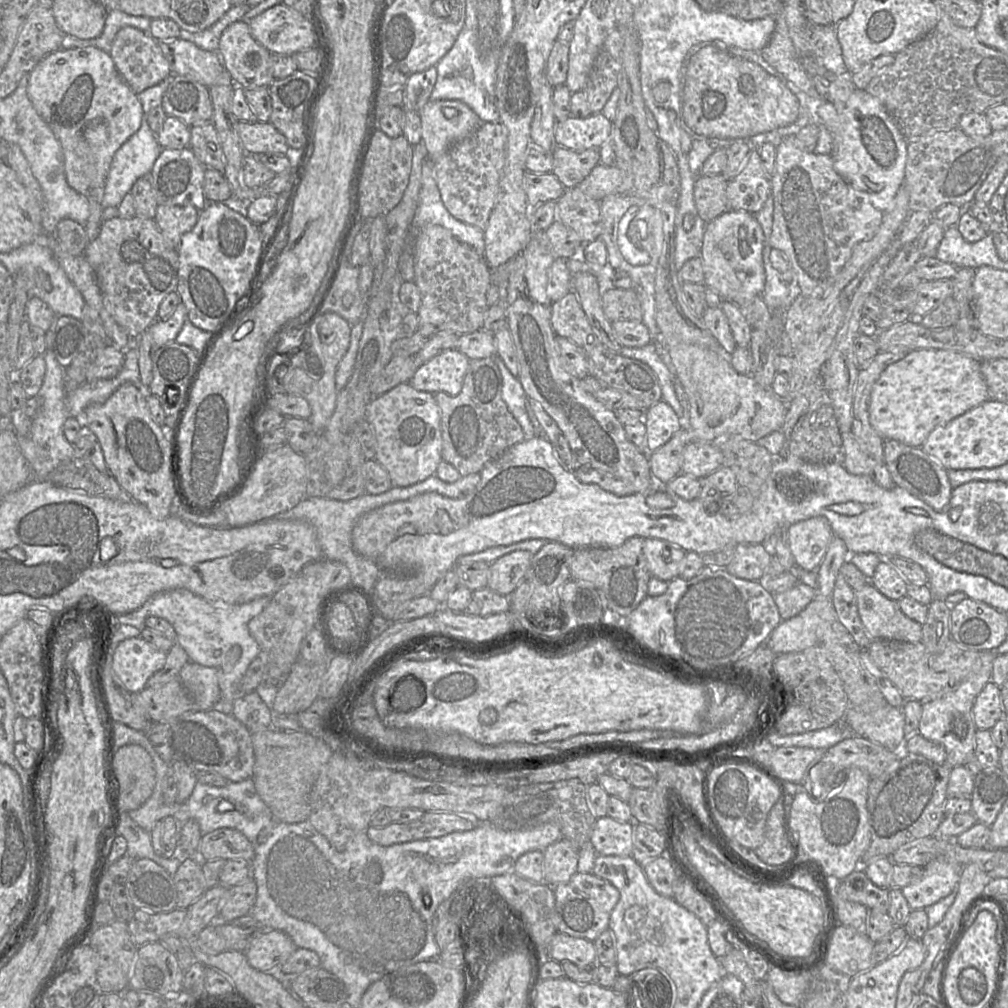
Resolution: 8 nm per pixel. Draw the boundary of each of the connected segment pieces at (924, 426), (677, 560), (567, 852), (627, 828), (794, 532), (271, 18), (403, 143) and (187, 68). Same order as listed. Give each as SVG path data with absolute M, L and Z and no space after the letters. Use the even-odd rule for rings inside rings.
M916 349L889 365L875 382L870 423L884 440L921 447L937 426L946 424L990 399L980 362L949 350Z
M644 540L643 554L651 576L670 582L680 575L686 551L665 540Z
M562 838L549 845L543 855L543 876L547 885L565 883L577 872L579 847L576 842Z
M609 816L597 818L590 843L597 855L631 856L633 825L630 822L619 822Z
M823 516L795 523L788 527L787 534L795 566L809 571L817 570L835 537Z
M275 5L249 22L254 39L271 54L295 55L316 45L311 18L284 5Z
M376 129L369 143L359 186L357 216L361 219L386 215L400 202L409 183L413 160L413 145L403 135L392 138Z
M181 37L158 40L159 47L170 64L172 74L192 77L210 87L224 70L218 52L199 48Z

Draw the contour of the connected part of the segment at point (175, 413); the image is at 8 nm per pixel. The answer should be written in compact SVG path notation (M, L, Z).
M171 341L159 347L152 357L152 382L149 385L150 393L156 396L165 413L164 426L161 426L165 435L172 428L179 430L179 421L186 405L189 402L193 383L199 366L204 360L204 354L196 354L189 346Z

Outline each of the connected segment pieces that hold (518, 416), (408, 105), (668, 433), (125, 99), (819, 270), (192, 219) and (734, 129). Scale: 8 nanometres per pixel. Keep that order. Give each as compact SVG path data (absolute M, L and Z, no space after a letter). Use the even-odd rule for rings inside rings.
M495 357L496 364L502 376L502 399L507 405L509 412L520 424L525 439L535 437L533 425L527 411L527 396L518 378L515 378L503 360Z
M436 66L413 74L404 86L405 98L402 108L418 112L431 99L436 81Z
M662 400L644 412L643 422L646 426L649 453L663 446L676 432L682 429L676 412Z
M93 46L62 48L47 55L29 73L27 94L61 144L69 186L88 200L90 215L84 227L90 242L98 237L103 222L120 217L117 207L102 207L106 179L116 151L141 126L144 114L142 104L120 76L109 53Z
M790 135L776 146L775 169L770 177L770 194L774 199L773 226L766 245L785 255L796 275L800 295L810 295L832 282L857 244L876 235L884 212L873 206L868 193L856 189L835 171L831 154L805 152L797 146L796 140L796 135Z
M158 205L154 221L164 237L178 250L182 236L194 228L199 213L192 205Z
M709 44L696 51L688 63L683 59L683 80L680 83L682 120L697 136L712 138L748 138L787 126L796 121L800 113L798 97L790 90L786 81L774 76L759 64L731 55L715 45Z

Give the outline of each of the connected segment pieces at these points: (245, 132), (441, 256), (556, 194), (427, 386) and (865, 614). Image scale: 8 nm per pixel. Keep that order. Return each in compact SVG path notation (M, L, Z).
M244 122L238 124L243 148L250 154L286 153L290 146L285 136L270 122Z
M426 224L414 247L415 283L421 294L418 331L431 338L449 331L467 334L482 329L489 309L487 291L491 285L491 269L485 257L457 239L438 224Z
M528 171L524 175L524 189L532 209L548 201L558 201L566 190L552 172L535 173Z
M448 349L419 366L409 384L419 391L430 393L445 392L455 396L461 392L463 381L470 364L469 358L458 349Z
M869 582L863 588L855 590L860 619L872 639L897 640L918 643L922 641L922 625L908 618L900 609L898 601L891 600L879 592Z

